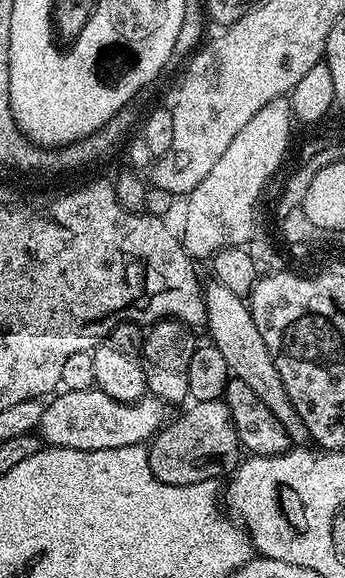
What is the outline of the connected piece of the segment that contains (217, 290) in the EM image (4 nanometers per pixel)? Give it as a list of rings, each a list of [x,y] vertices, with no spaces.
[[[215,282],[203,285],[204,301],[206,302],[206,329],[212,334],[211,343],[215,344],[218,350],[222,350],[222,358],[226,358],[226,366],[229,373],[235,379],[246,382],[270,410],[274,410],[274,418],[286,426],[286,434],[289,441],[304,442],[309,439],[306,422],[294,410],[294,402],[290,402],[290,394],[286,394],[286,386],[282,382],[282,374],[278,374],[278,366],[258,330],[258,326],[252,317],[252,309],[241,297],[230,294],[226,286]]]

